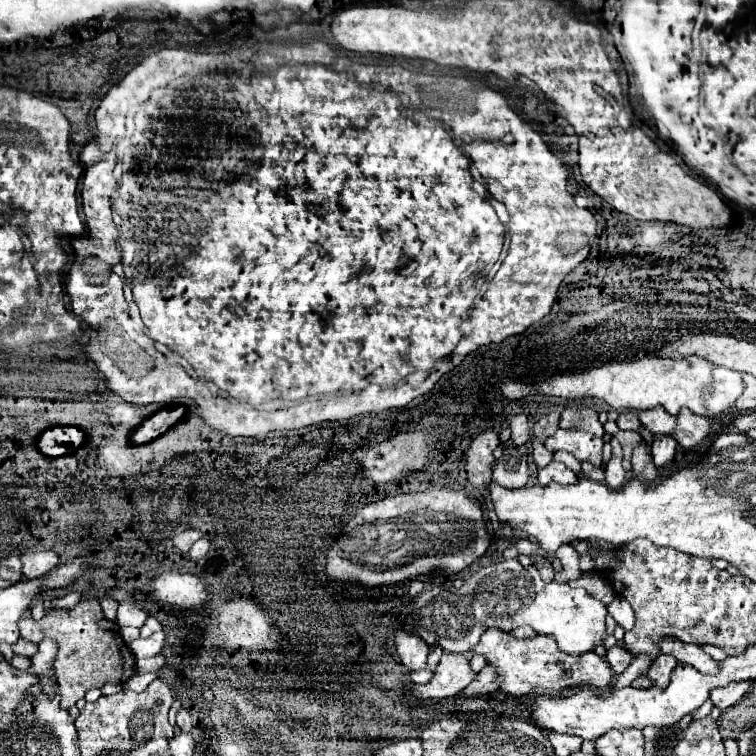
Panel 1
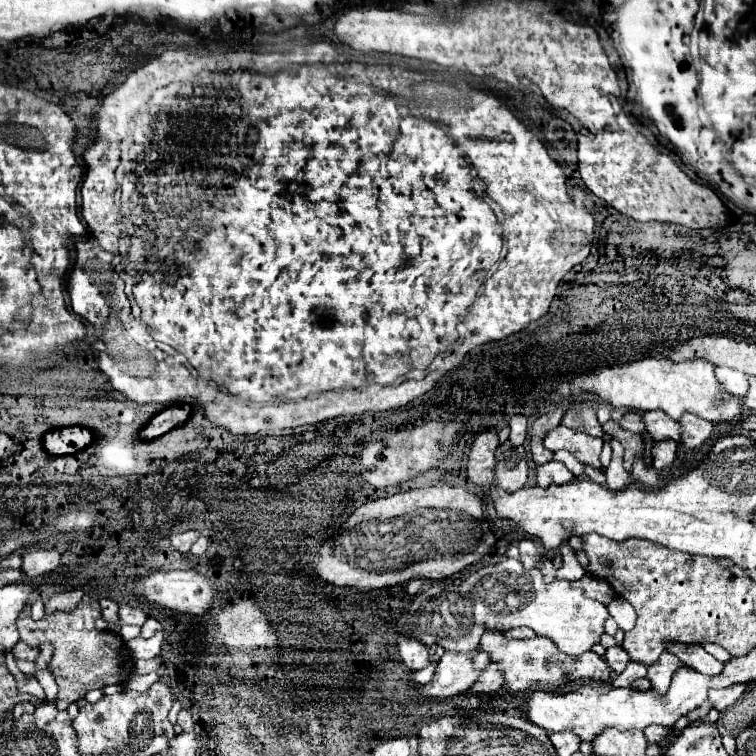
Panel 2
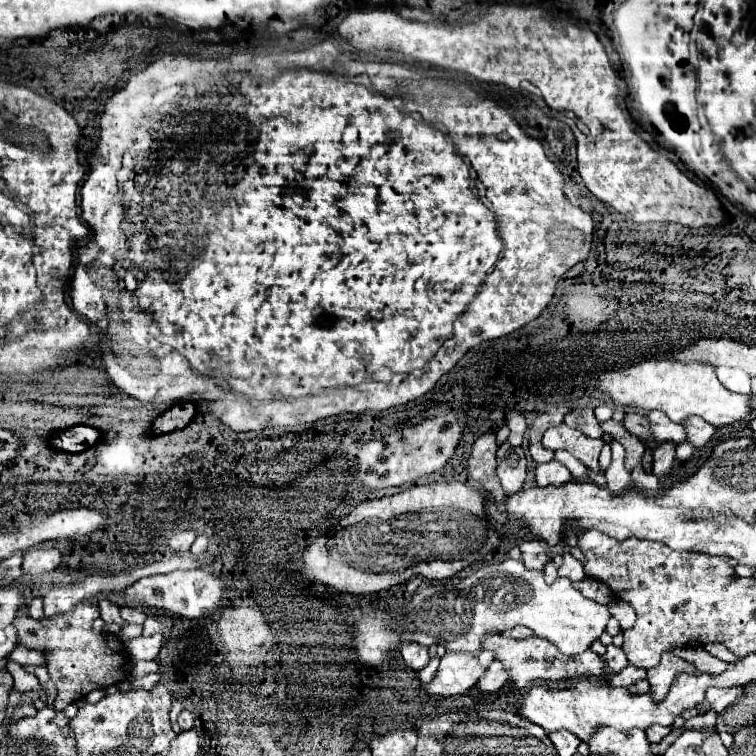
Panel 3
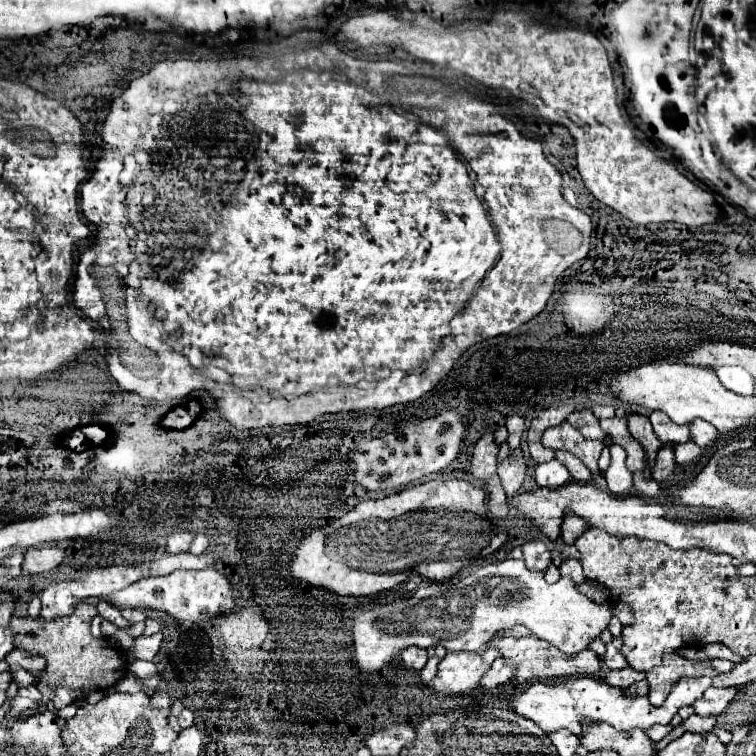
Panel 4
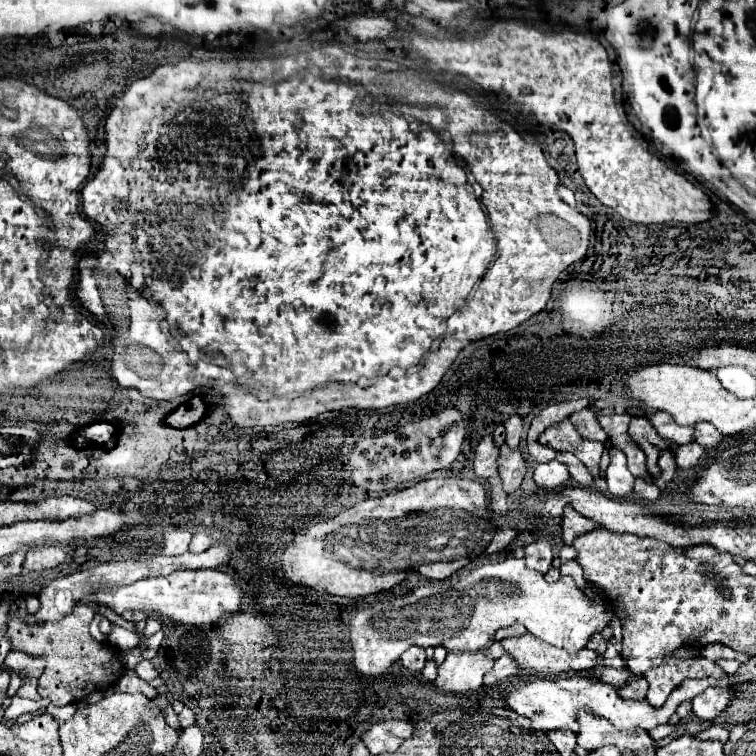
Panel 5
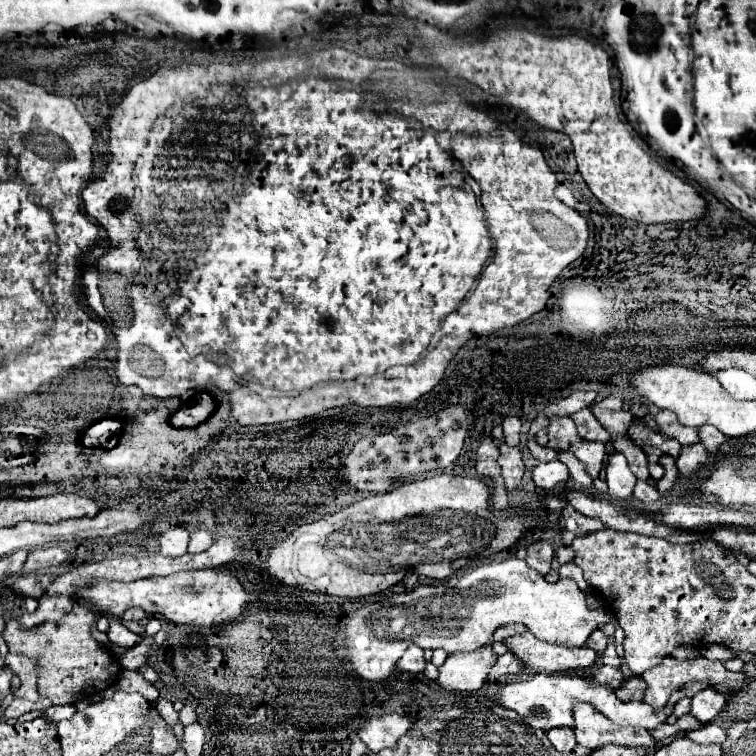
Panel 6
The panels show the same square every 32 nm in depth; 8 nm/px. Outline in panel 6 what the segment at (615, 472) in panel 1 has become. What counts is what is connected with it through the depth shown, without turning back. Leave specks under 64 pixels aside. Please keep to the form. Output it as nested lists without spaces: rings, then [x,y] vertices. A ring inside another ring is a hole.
[[[622,452],[610,454],[610,464],[606,468],[606,482],[608,482],[608,494],[614,500],[626,500],[632,496],[636,476],[630,472],[626,456]]]

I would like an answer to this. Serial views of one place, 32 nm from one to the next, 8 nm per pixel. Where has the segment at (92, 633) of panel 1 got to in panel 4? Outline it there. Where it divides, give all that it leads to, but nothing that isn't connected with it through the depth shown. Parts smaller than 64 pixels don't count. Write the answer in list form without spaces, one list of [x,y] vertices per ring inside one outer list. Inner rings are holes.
[[[80,602],[70,616],[60,616],[60,620],[32,620],[30,616],[12,618],[14,646],[46,658],[46,678],[40,680],[38,690],[42,696],[50,698],[56,708],[80,702],[94,690],[106,690],[128,674],[130,664],[126,652],[112,642],[112,638],[106,640],[92,636],[90,622],[94,616],[98,616],[96,606]]]

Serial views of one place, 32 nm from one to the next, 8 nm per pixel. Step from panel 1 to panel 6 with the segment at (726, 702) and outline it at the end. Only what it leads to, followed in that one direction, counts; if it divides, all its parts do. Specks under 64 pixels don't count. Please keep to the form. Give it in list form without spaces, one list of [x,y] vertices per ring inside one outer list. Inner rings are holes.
[[[706,688],[704,692],[698,692],[692,698],[690,714],[698,718],[702,724],[706,724],[706,722],[712,722],[722,712],[726,702],[728,702],[728,694],[718,692],[714,688]]]

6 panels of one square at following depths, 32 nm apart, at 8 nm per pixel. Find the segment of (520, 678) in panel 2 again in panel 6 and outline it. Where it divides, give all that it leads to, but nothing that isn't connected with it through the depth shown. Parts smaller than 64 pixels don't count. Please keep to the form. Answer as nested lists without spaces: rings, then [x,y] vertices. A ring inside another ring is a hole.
[[[524,632],[520,636],[512,636],[504,640],[504,646],[518,656],[518,660],[536,672],[544,674],[560,674],[566,670],[584,670],[596,664],[596,652],[586,648],[560,648],[554,644],[548,644],[544,640],[538,640],[532,636],[532,632]]]

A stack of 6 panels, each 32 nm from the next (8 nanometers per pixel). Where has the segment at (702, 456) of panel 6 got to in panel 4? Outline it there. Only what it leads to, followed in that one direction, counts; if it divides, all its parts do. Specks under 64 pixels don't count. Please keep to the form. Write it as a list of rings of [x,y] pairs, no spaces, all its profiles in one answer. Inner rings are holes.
[[[684,442],[684,444],[676,446],[676,462],[682,466],[694,462],[694,458],[698,458],[700,454],[702,454],[702,450],[696,448],[696,444],[692,444],[692,442]]]

